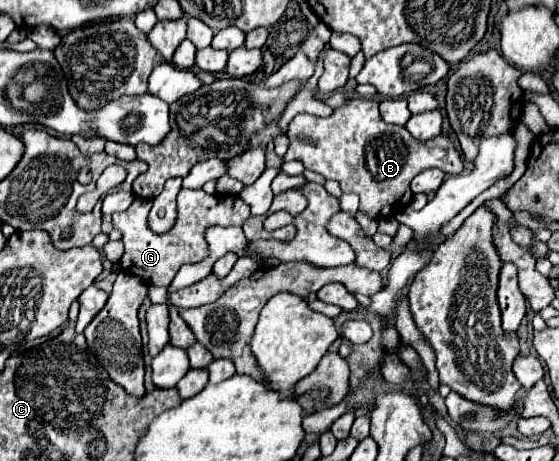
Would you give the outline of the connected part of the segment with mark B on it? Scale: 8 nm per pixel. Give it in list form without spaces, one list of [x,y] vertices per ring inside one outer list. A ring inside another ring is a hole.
[[[351,98],[335,108],[331,116],[317,118],[311,114],[297,114],[289,122],[291,146],[285,160],[301,160],[307,170],[321,174],[327,180],[339,182],[343,192],[353,192],[361,198],[361,210],[369,218],[393,216],[407,208],[411,200],[411,180],[427,170],[439,168],[449,176],[463,172],[463,160],[453,142],[445,136],[427,142],[411,138],[403,126],[387,124],[379,118],[379,102],[367,98]],[[299,134],[309,136],[315,144],[299,142]]]

